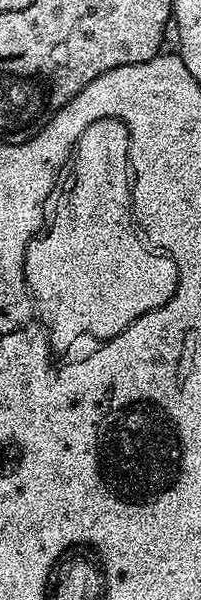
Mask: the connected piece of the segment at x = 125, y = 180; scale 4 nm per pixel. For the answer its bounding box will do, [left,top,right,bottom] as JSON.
[23,119,179,352]

